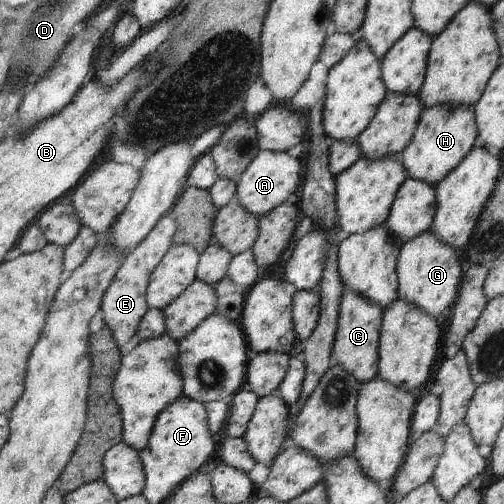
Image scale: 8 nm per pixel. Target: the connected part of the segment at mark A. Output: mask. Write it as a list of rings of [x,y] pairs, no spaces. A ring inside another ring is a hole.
[[[261,150],[249,168],[240,176],[236,196],[243,208],[260,217],[287,202],[293,194],[297,195],[297,190],[301,190],[299,184],[301,184],[301,162],[296,155]]]

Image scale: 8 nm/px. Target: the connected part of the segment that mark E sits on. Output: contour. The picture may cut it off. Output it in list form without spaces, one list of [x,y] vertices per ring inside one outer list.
[[[171,213],[165,215],[150,232],[150,235],[135,249],[129,252],[123,261],[122,267],[115,275],[114,282],[107,289],[102,298],[104,319],[109,328],[112,328],[114,337],[119,346],[125,346],[138,334],[139,327],[146,314],[150,311],[146,294],[151,275],[162,262],[163,257],[174,245],[174,236],[178,231],[178,221]]]

